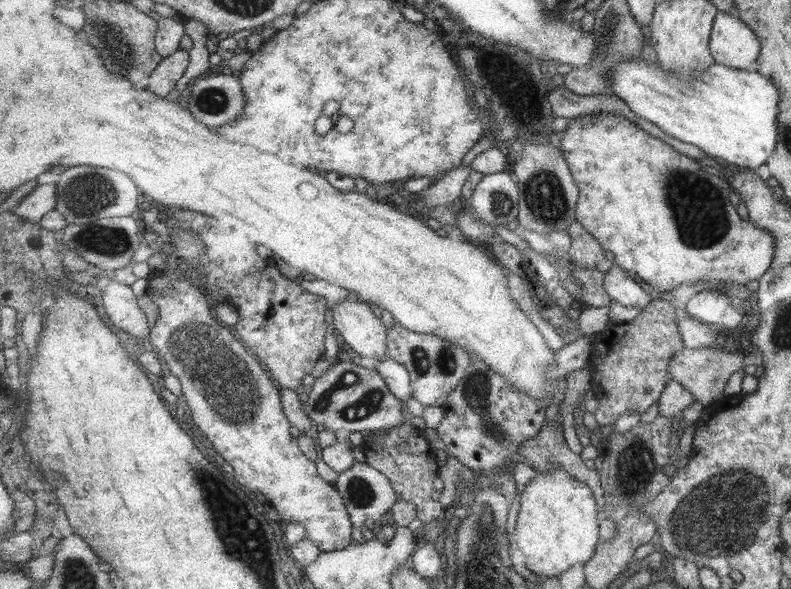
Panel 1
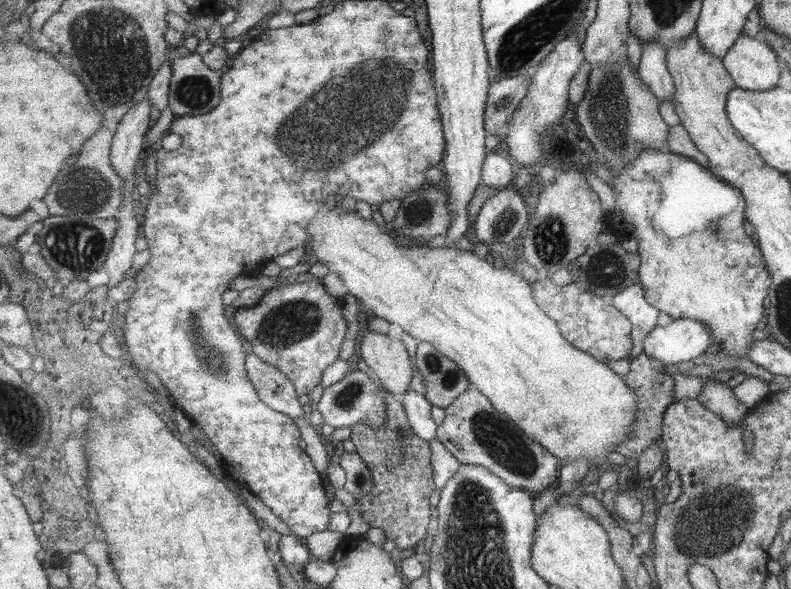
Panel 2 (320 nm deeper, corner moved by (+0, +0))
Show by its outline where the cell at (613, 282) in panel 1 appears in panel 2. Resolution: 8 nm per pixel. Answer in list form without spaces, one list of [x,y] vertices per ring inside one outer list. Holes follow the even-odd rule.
[[[639,283],[621,289],[613,296],[612,306],[631,324],[633,342],[626,358],[630,362],[642,355],[643,339],[657,326],[658,311],[646,301],[645,292]]]

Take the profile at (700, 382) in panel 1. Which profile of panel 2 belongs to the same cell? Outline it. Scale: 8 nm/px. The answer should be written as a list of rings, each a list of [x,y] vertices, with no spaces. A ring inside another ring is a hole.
[[[709,378],[703,382],[703,389],[697,397],[707,410],[713,411],[726,424],[740,424],[748,413],[749,409],[737,401],[733,391],[719,381],[712,381]]]

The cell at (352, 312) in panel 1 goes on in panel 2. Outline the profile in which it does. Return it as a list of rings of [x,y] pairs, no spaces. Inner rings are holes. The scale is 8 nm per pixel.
[[[367,330],[361,340],[360,352],[370,373],[387,392],[399,398],[409,393],[415,365],[401,340],[391,340],[388,334]]]

